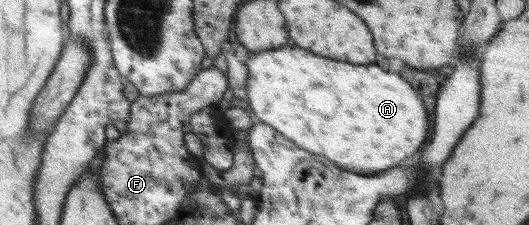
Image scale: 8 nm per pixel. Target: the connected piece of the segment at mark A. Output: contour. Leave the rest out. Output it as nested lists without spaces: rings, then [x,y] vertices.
[[[296,45],[250,52],[247,96],[251,114],[258,121],[271,125],[297,146],[335,162],[336,166],[355,173],[385,171],[402,159],[420,151],[428,133],[428,114],[418,93],[396,73],[386,73],[378,65],[354,65],[314,55]]]

